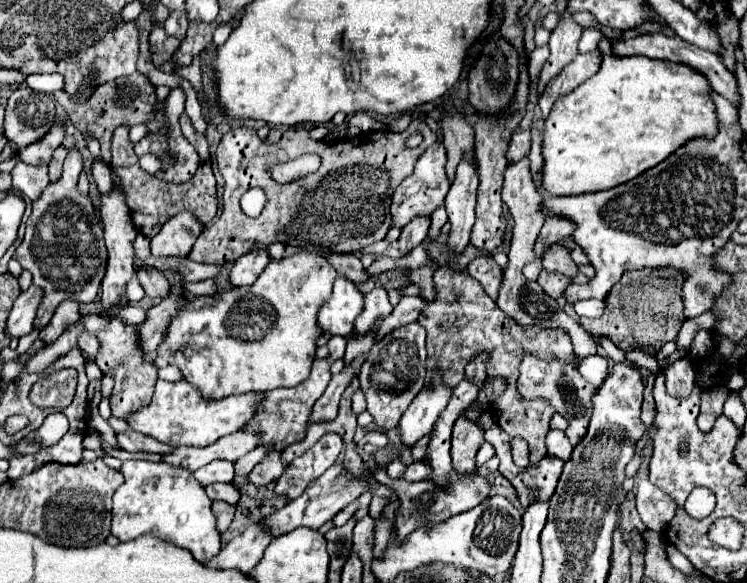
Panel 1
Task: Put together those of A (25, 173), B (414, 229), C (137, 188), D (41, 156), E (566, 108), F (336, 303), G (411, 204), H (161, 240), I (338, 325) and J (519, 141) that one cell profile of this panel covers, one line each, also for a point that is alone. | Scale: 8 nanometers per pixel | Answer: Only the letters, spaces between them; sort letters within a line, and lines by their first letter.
A
B
C
D
E
F I
G
H
J

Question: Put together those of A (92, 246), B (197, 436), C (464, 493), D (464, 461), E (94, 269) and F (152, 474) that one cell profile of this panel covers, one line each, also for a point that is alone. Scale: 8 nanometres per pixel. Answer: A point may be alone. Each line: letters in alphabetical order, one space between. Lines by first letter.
A E
B
C
D
F

